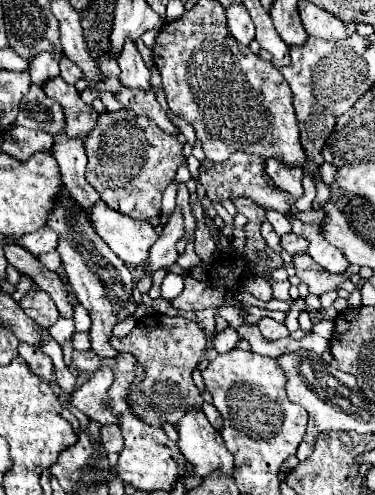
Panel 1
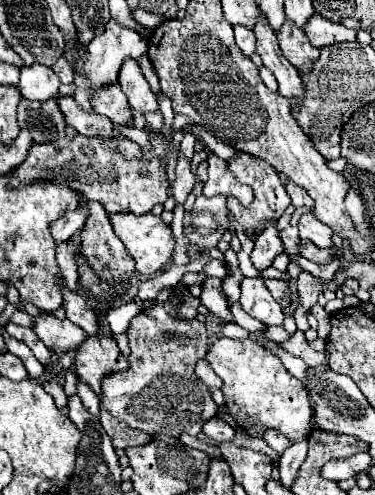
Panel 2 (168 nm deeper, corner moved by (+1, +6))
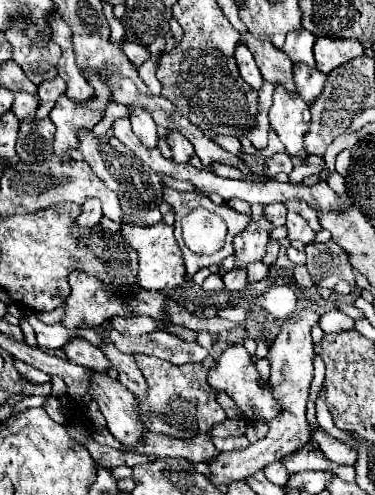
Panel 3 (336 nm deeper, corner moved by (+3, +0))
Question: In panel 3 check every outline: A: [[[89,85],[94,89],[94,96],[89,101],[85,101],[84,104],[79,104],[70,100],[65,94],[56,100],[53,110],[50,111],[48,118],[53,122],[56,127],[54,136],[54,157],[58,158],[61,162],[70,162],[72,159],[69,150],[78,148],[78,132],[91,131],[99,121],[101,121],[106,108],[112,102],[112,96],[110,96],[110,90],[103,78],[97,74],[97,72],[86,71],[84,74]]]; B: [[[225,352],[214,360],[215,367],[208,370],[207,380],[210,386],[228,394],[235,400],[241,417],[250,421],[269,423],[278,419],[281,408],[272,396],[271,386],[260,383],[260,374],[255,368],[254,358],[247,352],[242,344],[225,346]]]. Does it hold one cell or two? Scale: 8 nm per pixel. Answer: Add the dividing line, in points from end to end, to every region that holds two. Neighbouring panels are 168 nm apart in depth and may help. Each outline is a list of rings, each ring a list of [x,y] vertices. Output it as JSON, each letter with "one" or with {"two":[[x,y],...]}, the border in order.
{"A":"one","B":"one"}

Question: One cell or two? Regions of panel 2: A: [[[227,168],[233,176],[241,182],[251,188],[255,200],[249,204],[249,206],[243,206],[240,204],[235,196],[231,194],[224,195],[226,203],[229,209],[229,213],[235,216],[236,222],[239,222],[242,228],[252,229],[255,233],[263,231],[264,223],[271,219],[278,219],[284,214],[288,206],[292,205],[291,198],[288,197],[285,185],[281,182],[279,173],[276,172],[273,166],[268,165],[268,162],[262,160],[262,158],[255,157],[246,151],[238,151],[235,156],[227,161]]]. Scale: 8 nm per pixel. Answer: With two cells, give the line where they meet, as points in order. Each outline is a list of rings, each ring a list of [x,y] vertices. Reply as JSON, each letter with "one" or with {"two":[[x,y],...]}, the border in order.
{"A":"one"}

